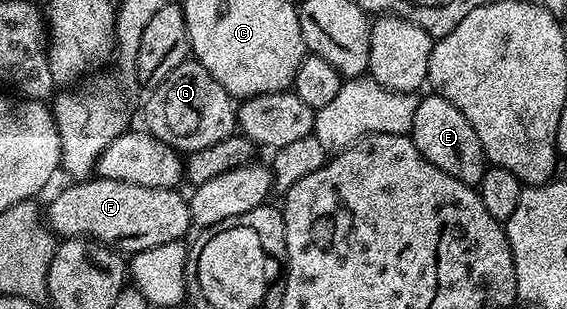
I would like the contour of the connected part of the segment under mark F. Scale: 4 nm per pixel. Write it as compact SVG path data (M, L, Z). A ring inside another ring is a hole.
M98 176L67 185L71 186L65 187L45 210L50 229L60 239L94 238L104 246L134 256L142 250L186 239L187 229L192 229L188 199L184 195L182 198L178 189L141 188Z

